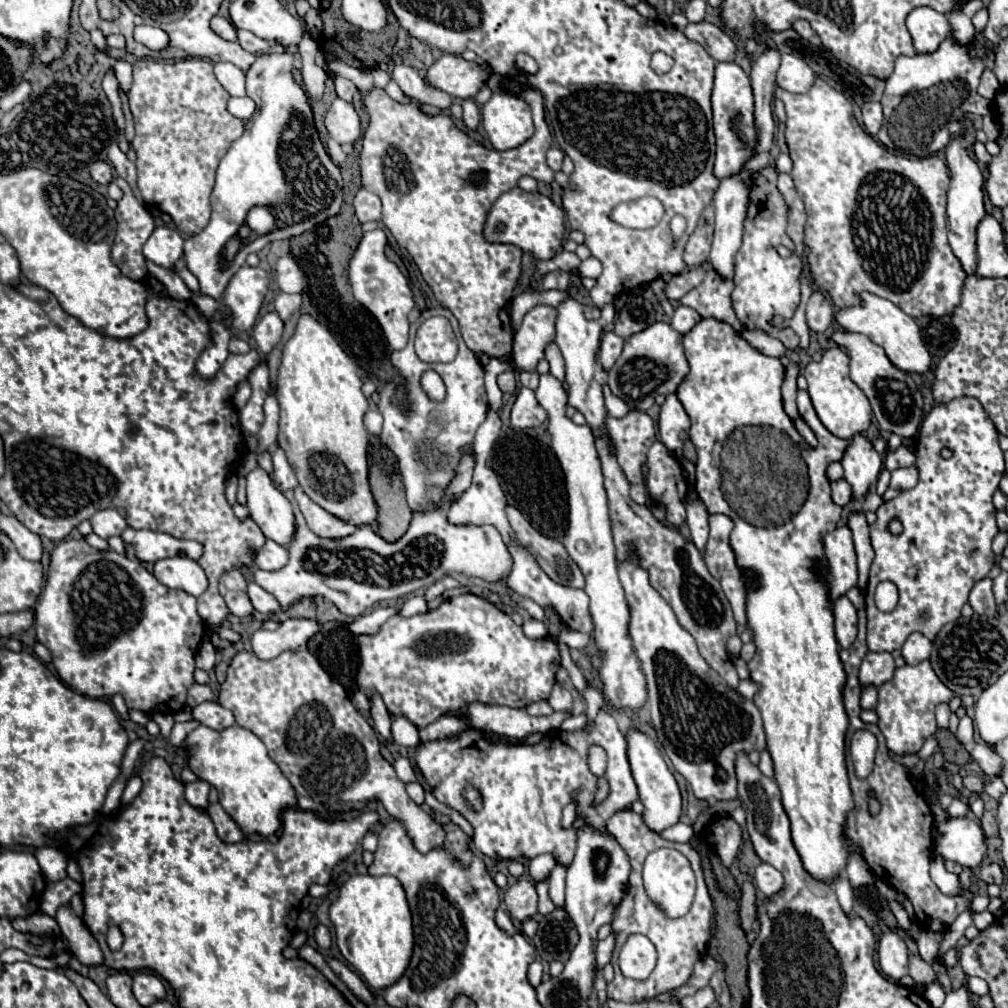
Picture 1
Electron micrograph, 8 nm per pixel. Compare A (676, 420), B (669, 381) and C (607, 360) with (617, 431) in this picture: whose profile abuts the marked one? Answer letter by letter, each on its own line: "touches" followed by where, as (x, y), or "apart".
A: touches (656, 430)
B: touches (638, 409)
C: apart

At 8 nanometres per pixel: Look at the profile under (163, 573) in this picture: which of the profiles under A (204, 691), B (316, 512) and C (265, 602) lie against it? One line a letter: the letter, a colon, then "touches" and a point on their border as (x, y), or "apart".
A: apart
B: apart
C: apart

